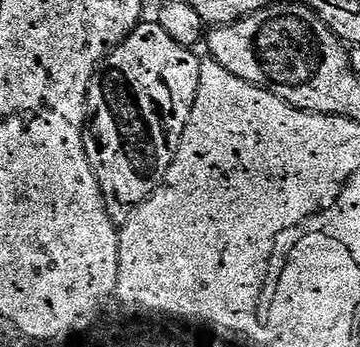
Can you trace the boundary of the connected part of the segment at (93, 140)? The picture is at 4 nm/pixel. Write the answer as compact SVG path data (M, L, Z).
M144 20L107 54L100 73L92 80L86 101L86 155L115 223L125 223L135 208L154 195L179 150L199 91L201 57L195 54L174 41L157 21Z

